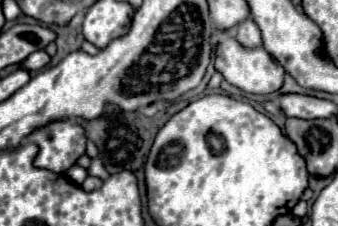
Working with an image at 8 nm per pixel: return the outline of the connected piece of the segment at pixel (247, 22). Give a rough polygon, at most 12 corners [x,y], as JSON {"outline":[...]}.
{"outline":[[250,17],[236,25],[234,35],[244,47],[262,45],[260,29]]}

